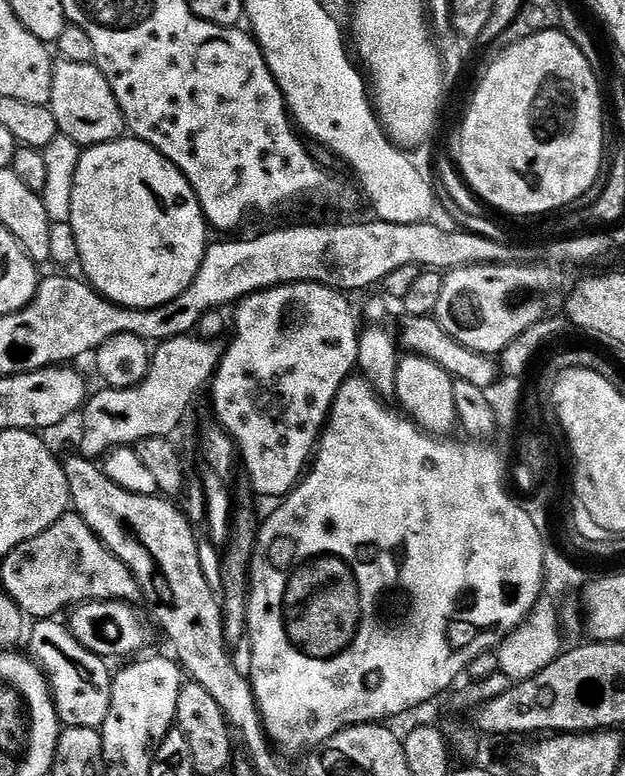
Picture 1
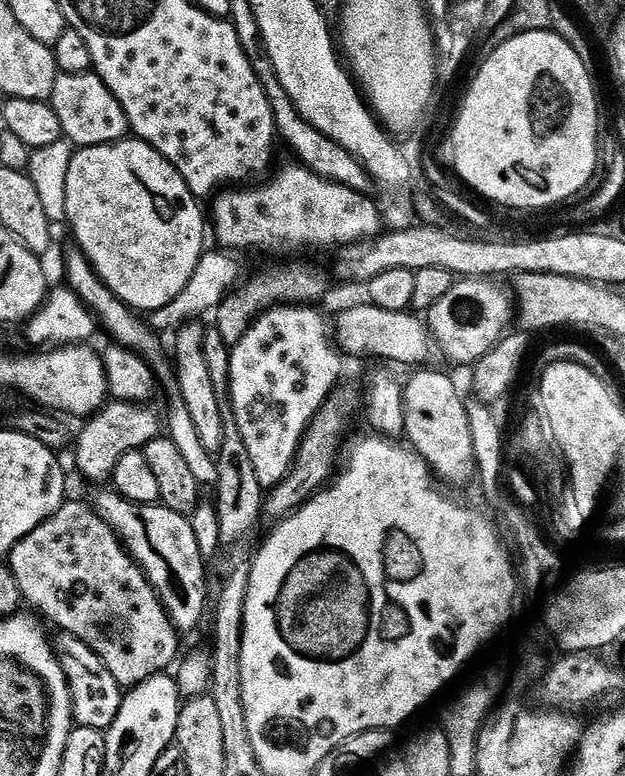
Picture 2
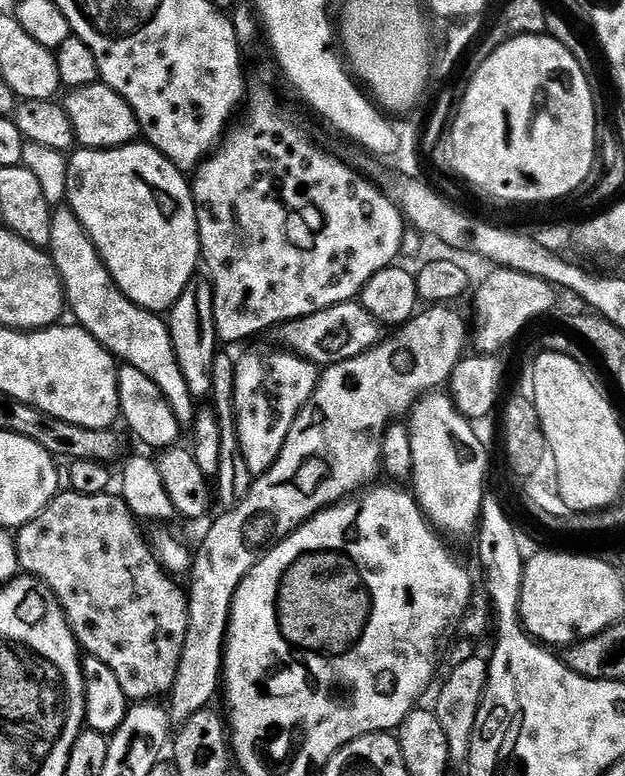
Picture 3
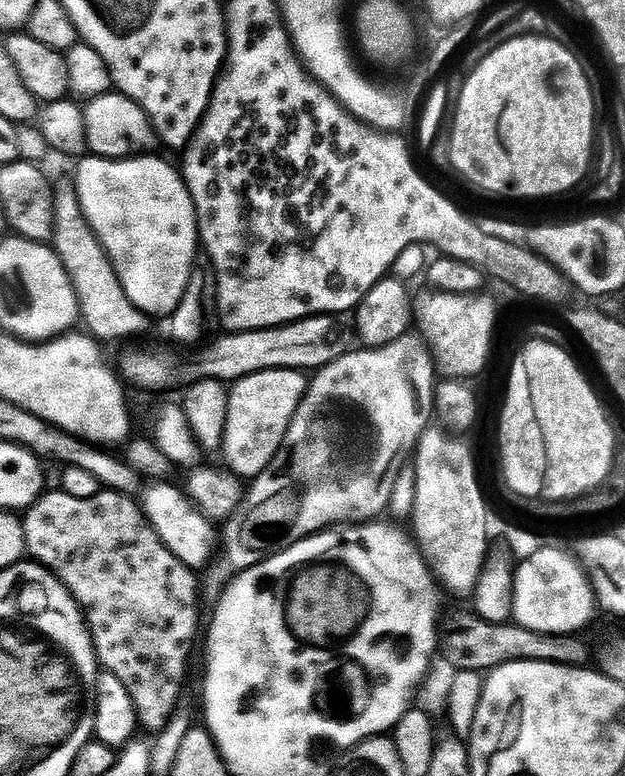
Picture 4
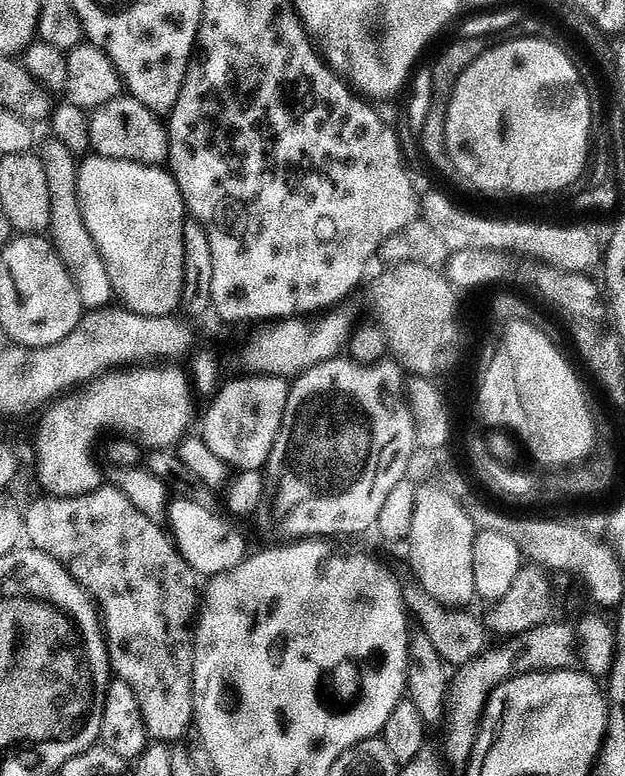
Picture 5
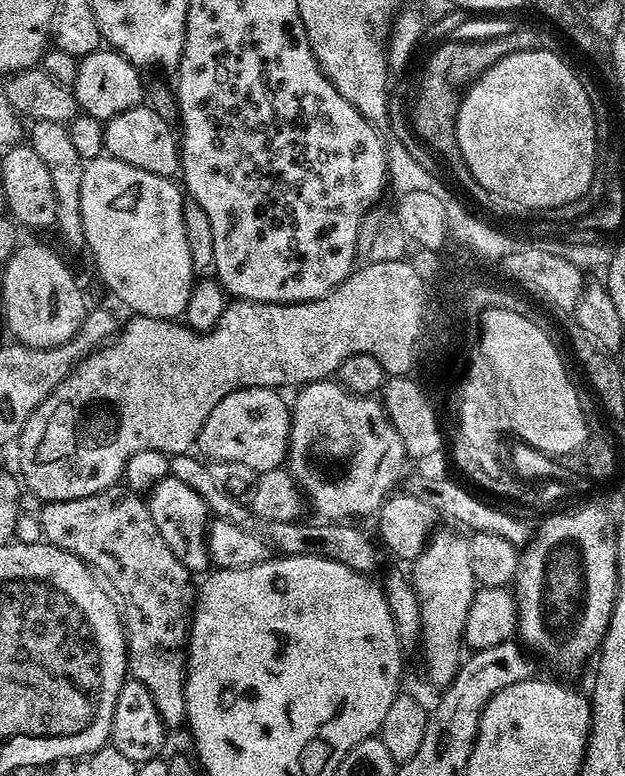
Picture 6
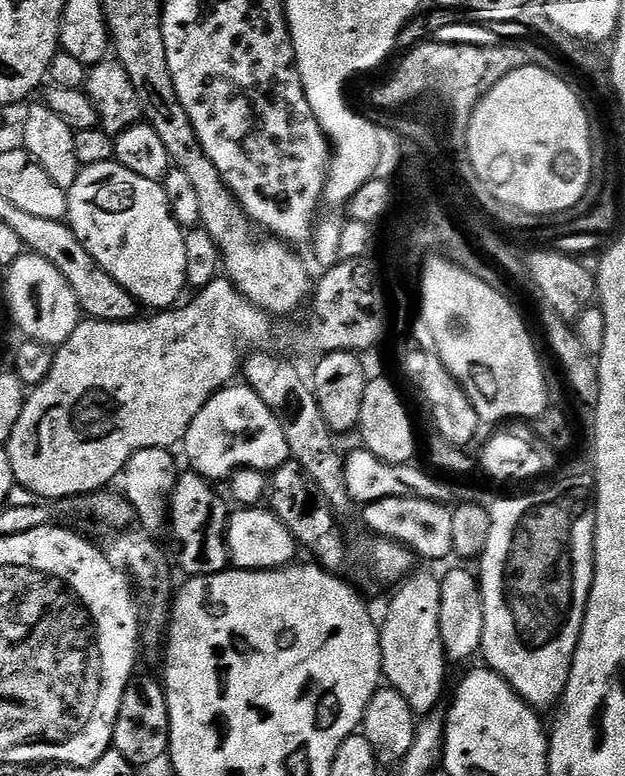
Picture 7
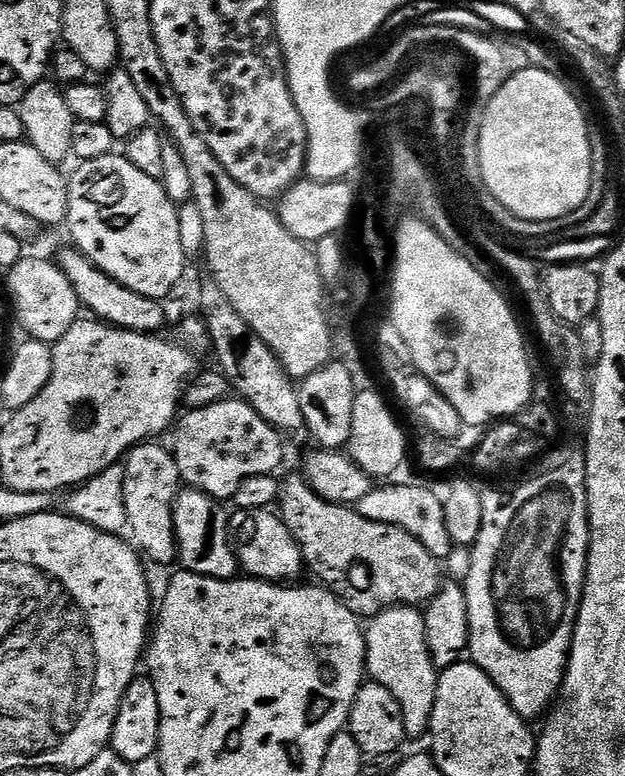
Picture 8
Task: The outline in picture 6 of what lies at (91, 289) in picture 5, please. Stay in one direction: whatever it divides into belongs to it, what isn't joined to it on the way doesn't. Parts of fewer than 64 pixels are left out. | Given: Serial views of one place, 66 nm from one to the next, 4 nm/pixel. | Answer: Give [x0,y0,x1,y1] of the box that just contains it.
[30,121,86,248]

